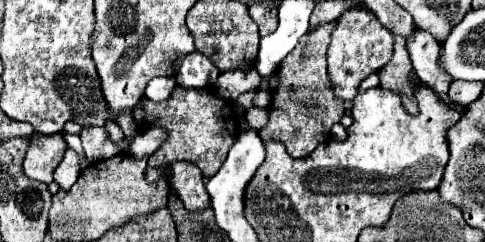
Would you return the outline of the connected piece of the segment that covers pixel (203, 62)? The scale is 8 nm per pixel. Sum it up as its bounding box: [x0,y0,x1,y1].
[176,51,218,89]

